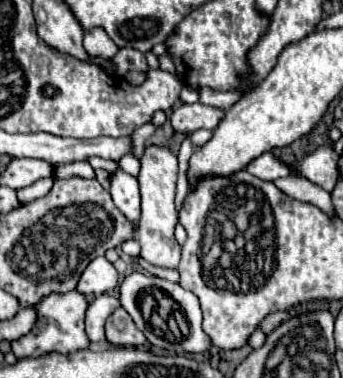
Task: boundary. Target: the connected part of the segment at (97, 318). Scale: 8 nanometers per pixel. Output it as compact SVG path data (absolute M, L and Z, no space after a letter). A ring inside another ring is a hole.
M100 295L90 303L86 311L86 335L90 343L106 343L104 323L116 307L120 307L120 301L110 295Z

